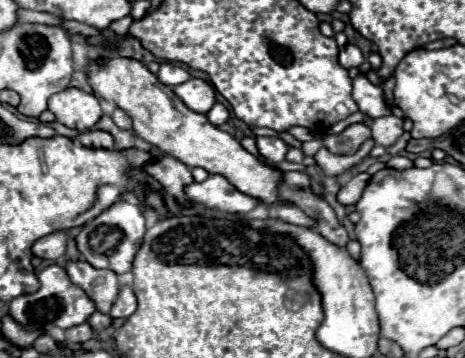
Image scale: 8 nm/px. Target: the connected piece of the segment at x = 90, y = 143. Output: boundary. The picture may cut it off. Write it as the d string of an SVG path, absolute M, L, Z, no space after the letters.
M90 129L84 133L76 135L76 141L80 141L86 147L104 147L104 149L114 149L114 139L108 131L100 131L100 129Z

